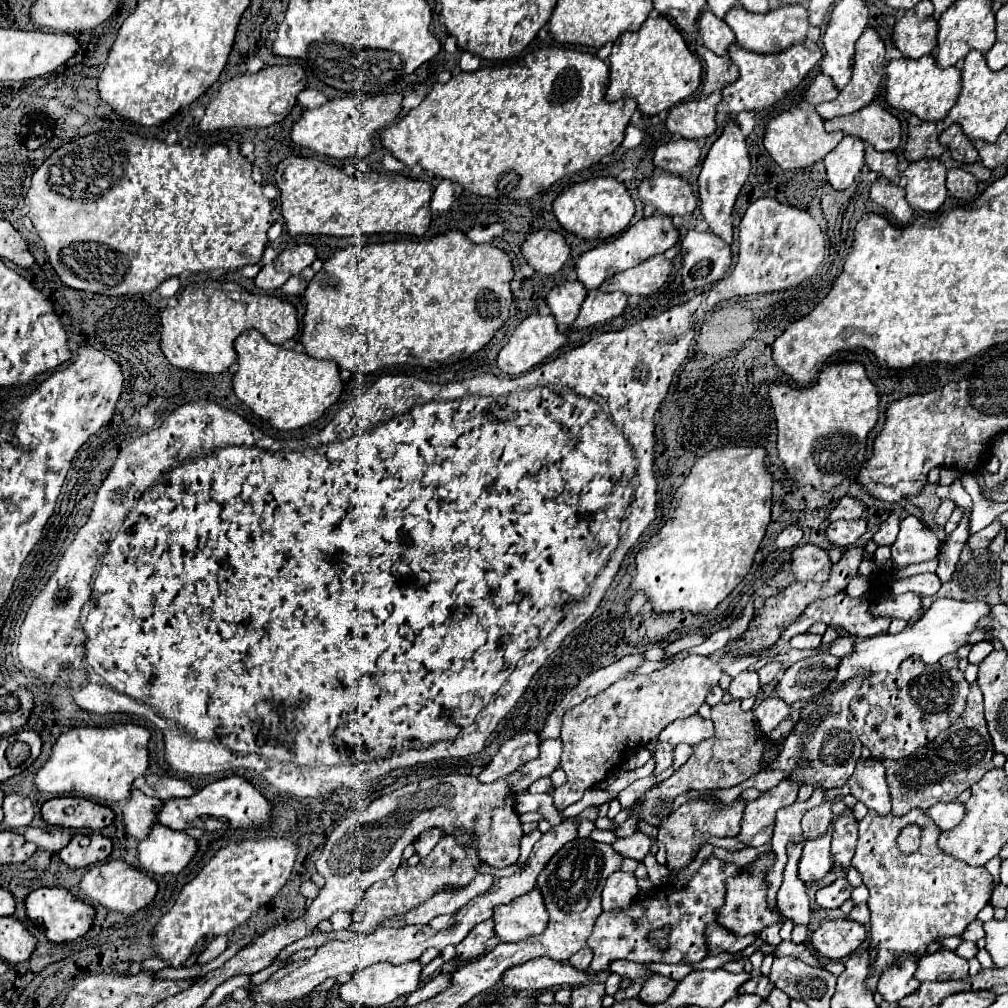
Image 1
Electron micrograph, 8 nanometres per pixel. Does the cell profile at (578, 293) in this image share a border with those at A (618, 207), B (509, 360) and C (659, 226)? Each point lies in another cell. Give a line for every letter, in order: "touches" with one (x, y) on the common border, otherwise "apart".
A: apart
B: touches (554, 319)
C: touches (583, 285)

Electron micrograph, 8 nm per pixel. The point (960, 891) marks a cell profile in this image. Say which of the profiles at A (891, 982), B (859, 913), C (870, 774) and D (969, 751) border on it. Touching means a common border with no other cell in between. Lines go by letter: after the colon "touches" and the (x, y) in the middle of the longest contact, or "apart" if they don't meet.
A: touches (891, 967)
B: touches (869, 914)
C: touches (877, 812)
D: touches (908, 811)

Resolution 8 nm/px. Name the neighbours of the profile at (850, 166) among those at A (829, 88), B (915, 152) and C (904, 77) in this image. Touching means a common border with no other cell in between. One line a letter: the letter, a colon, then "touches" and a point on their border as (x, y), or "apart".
A: touches (833, 149)
B: apart
C: apart

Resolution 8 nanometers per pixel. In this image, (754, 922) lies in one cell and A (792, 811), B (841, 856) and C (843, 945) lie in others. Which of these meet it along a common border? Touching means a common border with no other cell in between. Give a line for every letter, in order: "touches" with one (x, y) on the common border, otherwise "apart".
A: touches (769, 882)
B: apart
C: apart

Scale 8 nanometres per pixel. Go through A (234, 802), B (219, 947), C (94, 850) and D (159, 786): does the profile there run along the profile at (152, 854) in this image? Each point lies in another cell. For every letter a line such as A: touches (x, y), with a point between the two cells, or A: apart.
A: touches (170, 827)
B: apart
C: apart
D: apart

